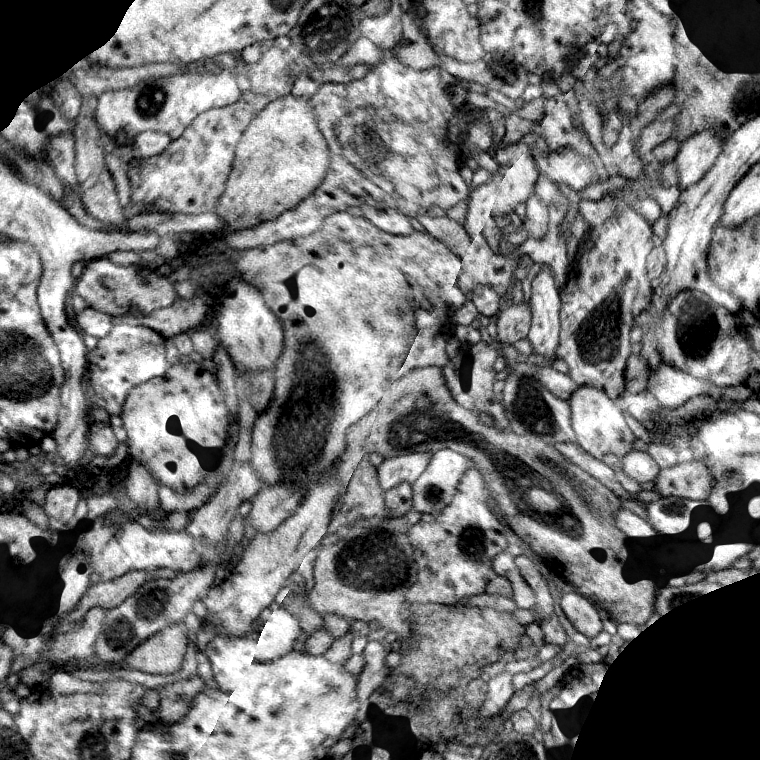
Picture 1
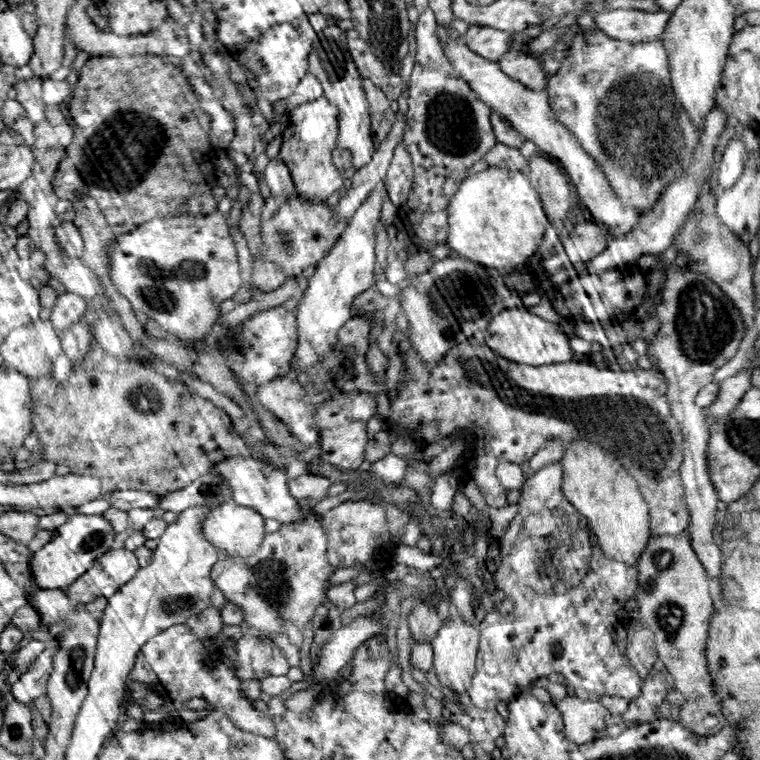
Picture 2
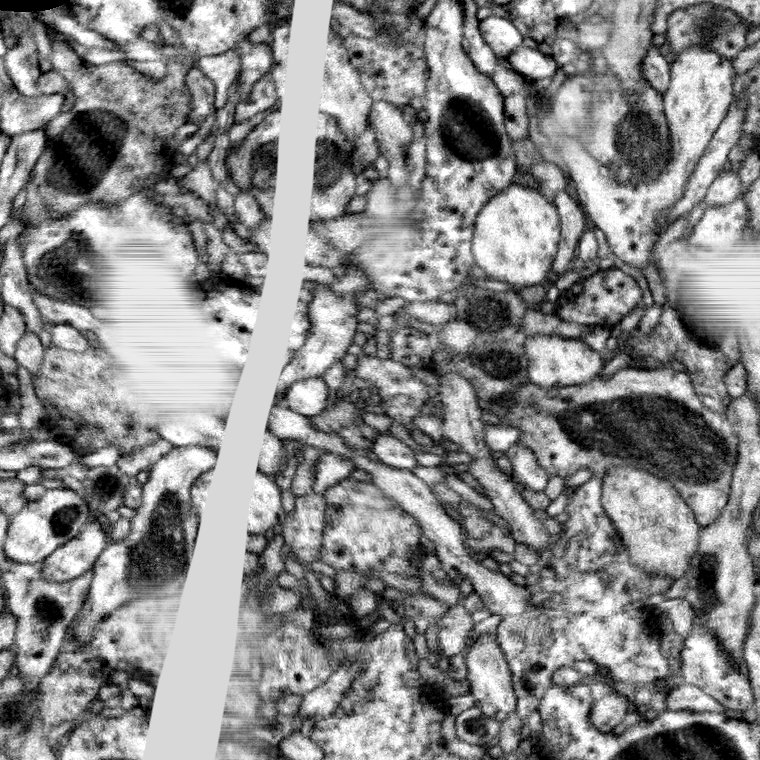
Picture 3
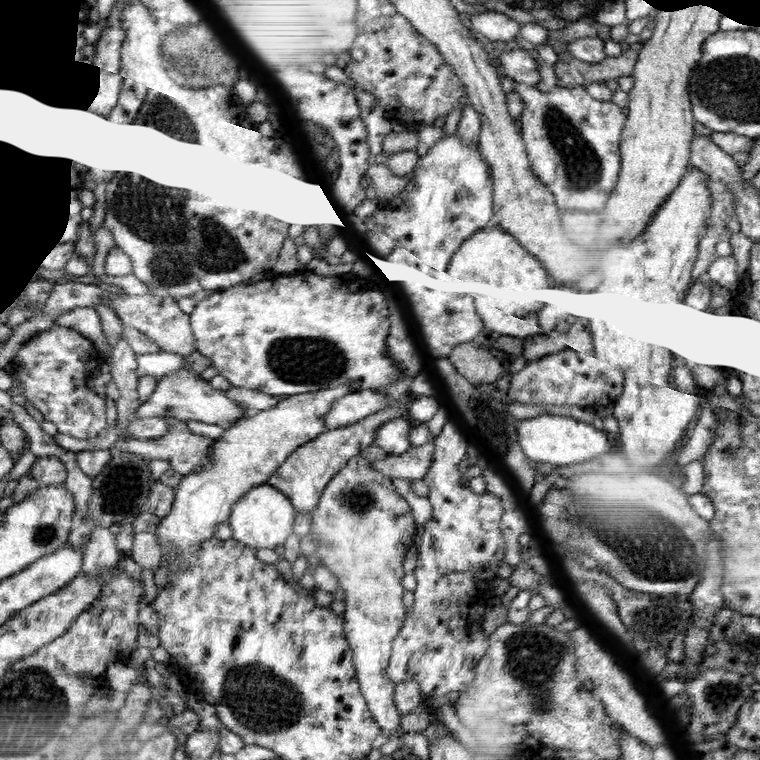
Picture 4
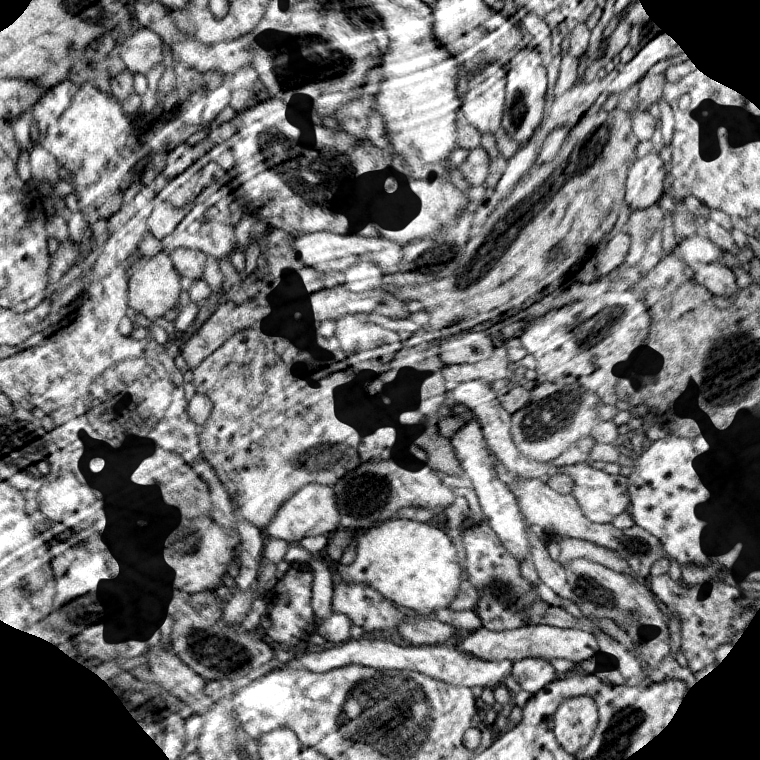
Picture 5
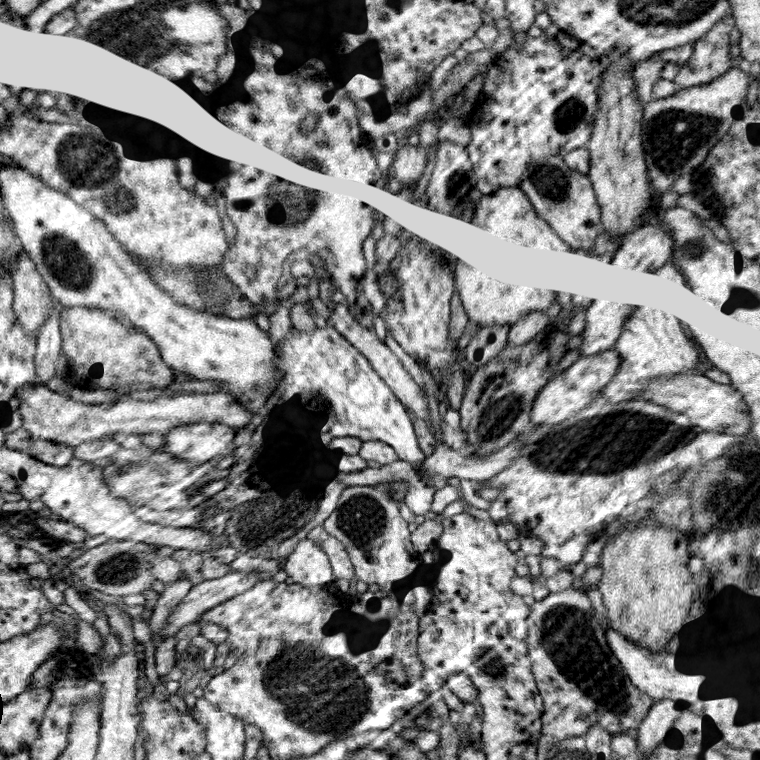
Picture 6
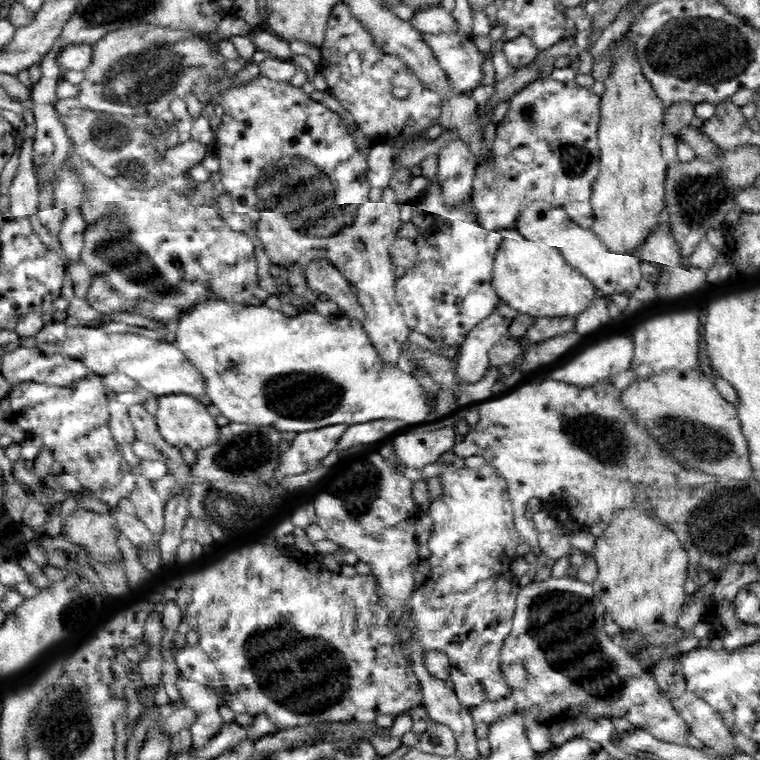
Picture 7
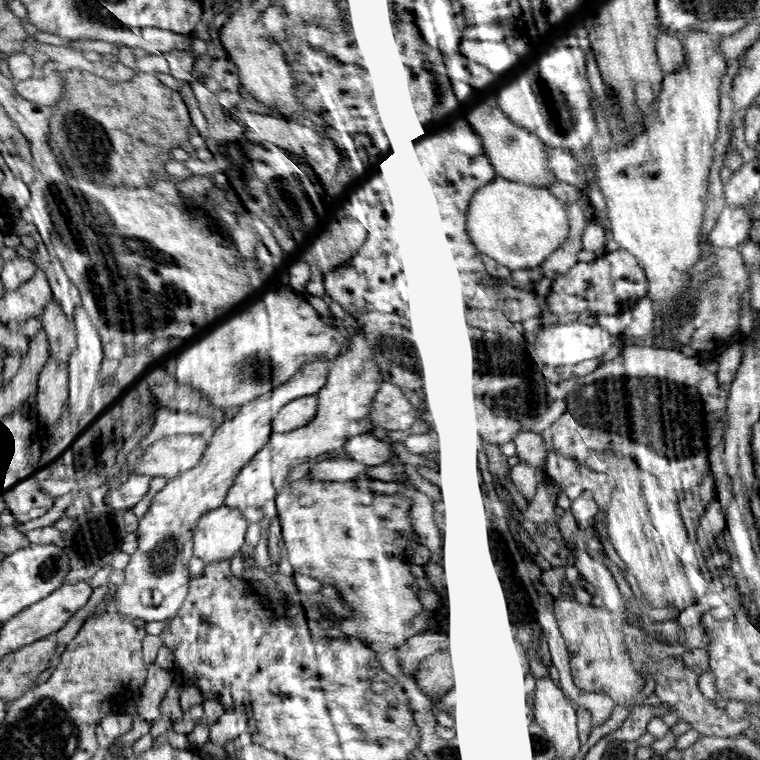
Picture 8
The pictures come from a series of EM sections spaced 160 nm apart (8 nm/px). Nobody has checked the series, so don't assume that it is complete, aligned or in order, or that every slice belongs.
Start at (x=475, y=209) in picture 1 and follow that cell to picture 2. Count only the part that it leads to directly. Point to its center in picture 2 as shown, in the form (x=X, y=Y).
(x=455, y=649)

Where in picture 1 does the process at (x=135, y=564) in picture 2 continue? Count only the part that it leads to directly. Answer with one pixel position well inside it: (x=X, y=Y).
(x=693, y=479)

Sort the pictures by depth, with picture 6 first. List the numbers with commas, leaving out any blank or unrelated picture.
6, 7, 4, 8, 3, 2, 5, 1

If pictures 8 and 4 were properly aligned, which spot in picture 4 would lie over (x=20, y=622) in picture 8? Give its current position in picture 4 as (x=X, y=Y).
(x=27, y=569)

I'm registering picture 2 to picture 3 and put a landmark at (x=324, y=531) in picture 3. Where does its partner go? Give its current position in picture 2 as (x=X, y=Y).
(x=312, y=549)

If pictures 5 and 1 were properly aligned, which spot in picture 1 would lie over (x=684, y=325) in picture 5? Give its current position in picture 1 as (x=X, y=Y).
(x=468, y=643)

